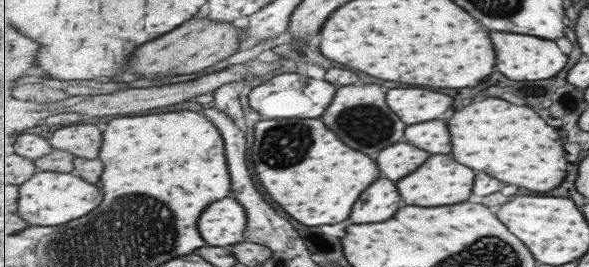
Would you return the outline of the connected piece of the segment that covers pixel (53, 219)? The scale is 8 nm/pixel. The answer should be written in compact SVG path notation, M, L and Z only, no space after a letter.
M56 171L36 173L34 179L30 179L22 185L20 192L22 199L19 199L20 211L18 211L18 214L32 226L64 225L68 221L74 221L74 219L80 219L80 217L92 213L104 201L104 195L96 185L84 181L82 177L74 177L70 173Z

